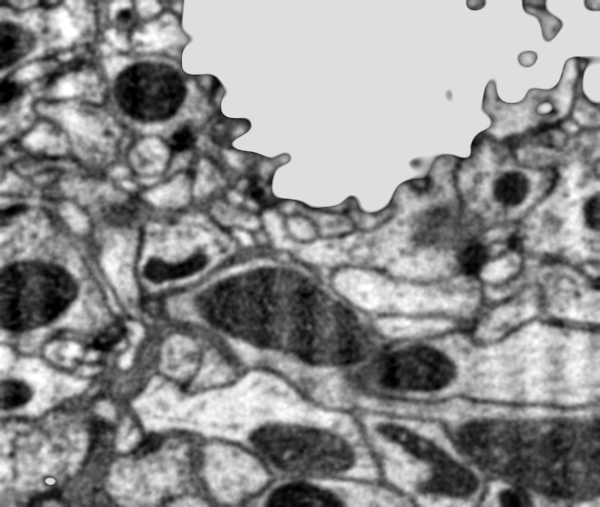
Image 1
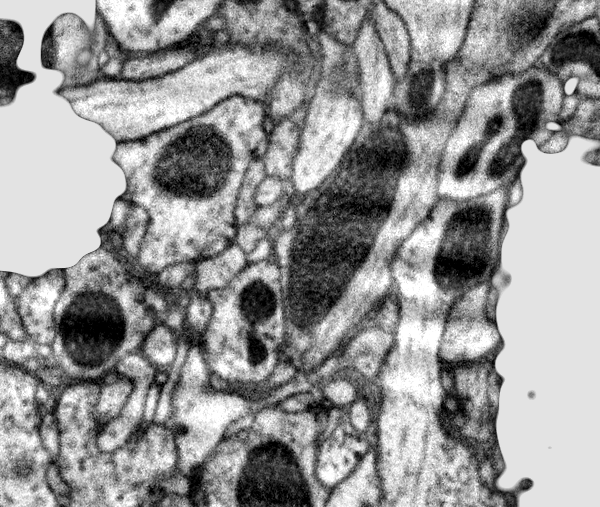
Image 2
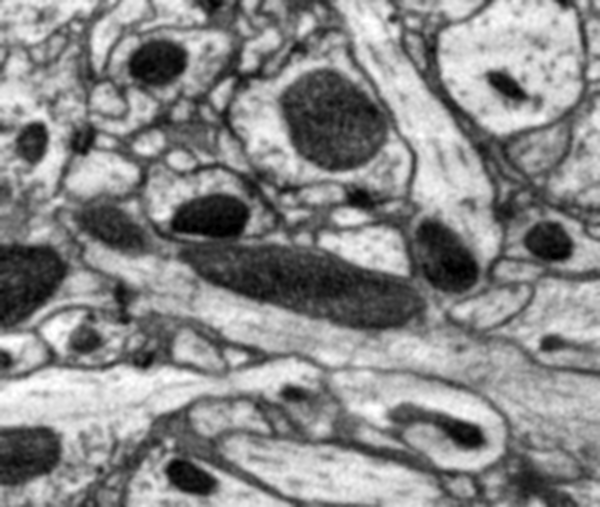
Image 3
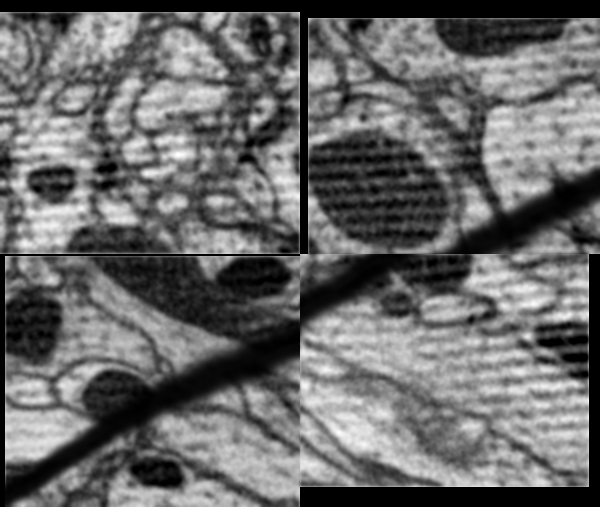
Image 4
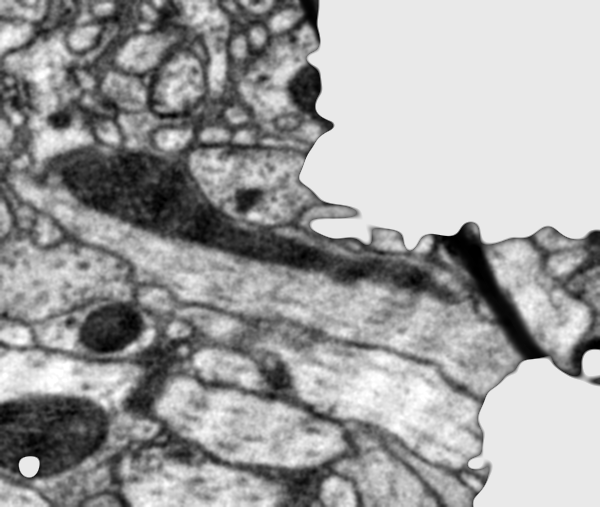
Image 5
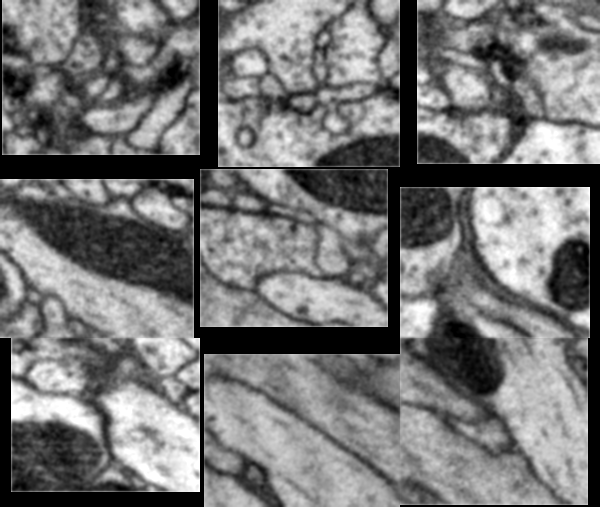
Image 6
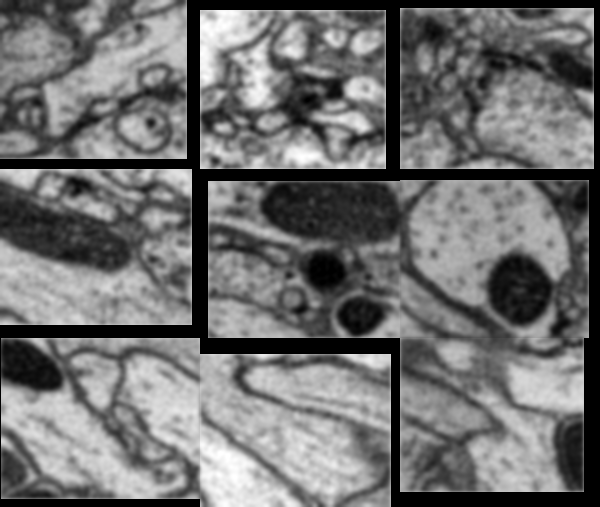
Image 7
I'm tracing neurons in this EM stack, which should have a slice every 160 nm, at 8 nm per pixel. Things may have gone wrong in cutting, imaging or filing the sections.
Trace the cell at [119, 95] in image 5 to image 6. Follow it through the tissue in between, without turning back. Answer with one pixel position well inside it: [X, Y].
[121, 184]

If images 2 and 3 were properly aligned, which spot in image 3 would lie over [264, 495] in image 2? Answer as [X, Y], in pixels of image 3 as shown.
[33, 267]

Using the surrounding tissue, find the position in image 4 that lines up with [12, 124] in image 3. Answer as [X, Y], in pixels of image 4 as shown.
[43, 161]

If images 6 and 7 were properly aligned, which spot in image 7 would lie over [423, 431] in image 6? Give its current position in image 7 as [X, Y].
[374, 459]

